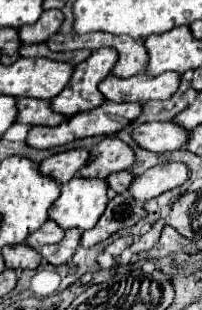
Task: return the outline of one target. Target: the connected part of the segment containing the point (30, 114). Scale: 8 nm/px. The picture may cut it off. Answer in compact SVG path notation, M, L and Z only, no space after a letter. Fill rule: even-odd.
M19 98L17 100L17 108L19 108L19 122L29 122L33 126L37 124L45 124L45 126L57 126L65 120L63 114L53 112L51 102L47 100L29 100L29 98Z

